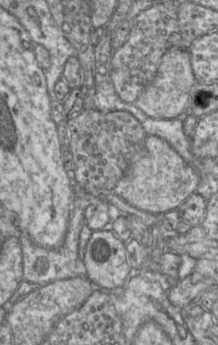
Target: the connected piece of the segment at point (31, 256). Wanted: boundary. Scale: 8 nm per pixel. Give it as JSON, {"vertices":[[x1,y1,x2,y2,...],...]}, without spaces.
{"vertices":[[73,203,64,243,57,249,41,247,35,244,25,233,21,233,18,239,22,250,23,280,36,284,47,284,56,280,84,276,86,268,78,255,79,234,83,223,84,209]]}

